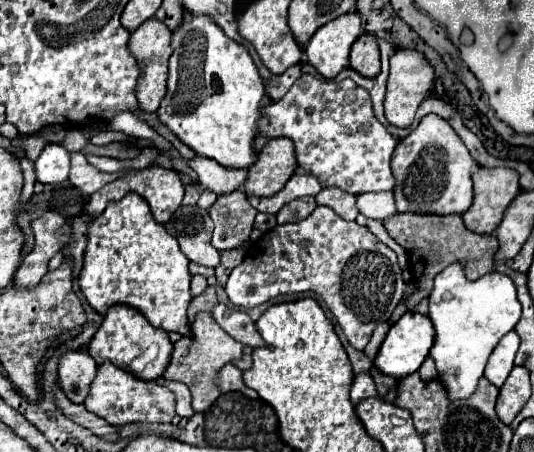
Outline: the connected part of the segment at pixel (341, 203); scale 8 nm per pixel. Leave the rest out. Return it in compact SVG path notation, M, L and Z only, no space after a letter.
M332 186L332 188L322 188L320 194L316 196L316 202L320 206L332 208L340 218L344 220L356 220L358 210L356 210L356 196Z

